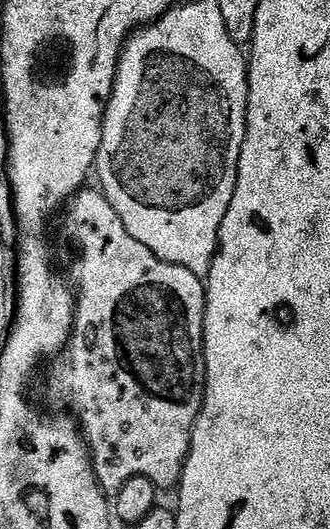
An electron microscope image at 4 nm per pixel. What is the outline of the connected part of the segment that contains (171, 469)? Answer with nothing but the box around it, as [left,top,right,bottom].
[46,188,207,496]

